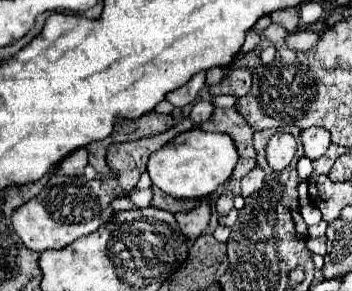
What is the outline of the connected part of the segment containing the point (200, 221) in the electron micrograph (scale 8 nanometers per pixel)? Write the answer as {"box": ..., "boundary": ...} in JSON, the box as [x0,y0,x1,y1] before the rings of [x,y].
{"box":[175,197,211,239],"boundary":[[[203,197],[199,207],[191,209],[191,211],[185,211],[185,213],[175,213],[175,219],[177,219],[179,227],[181,227],[181,233],[187,239],[197,239],[207,229],[209,215],[211,215],[209,197]]]}

